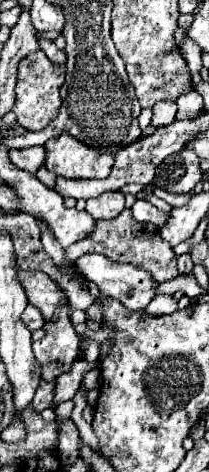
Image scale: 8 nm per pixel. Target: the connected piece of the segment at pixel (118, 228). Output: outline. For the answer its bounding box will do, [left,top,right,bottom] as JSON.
[66,209,178,285]

